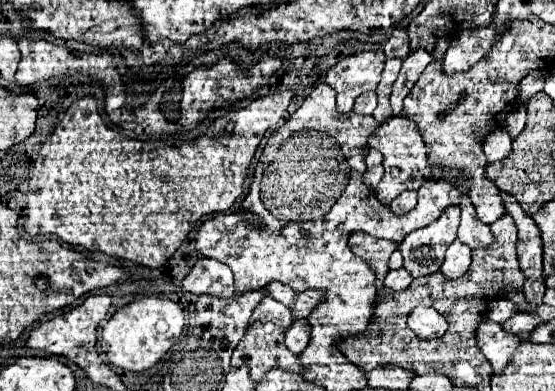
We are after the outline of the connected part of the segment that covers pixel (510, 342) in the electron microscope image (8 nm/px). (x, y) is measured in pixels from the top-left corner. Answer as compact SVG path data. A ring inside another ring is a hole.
M482 320L482 324L476 328L476 344L478 344L480 352L486 356L486 360L492 364L494 372L498 372L506 366L506 362L510 360L510 354L518 342L520 342L520 336L506 334L492 320Z

